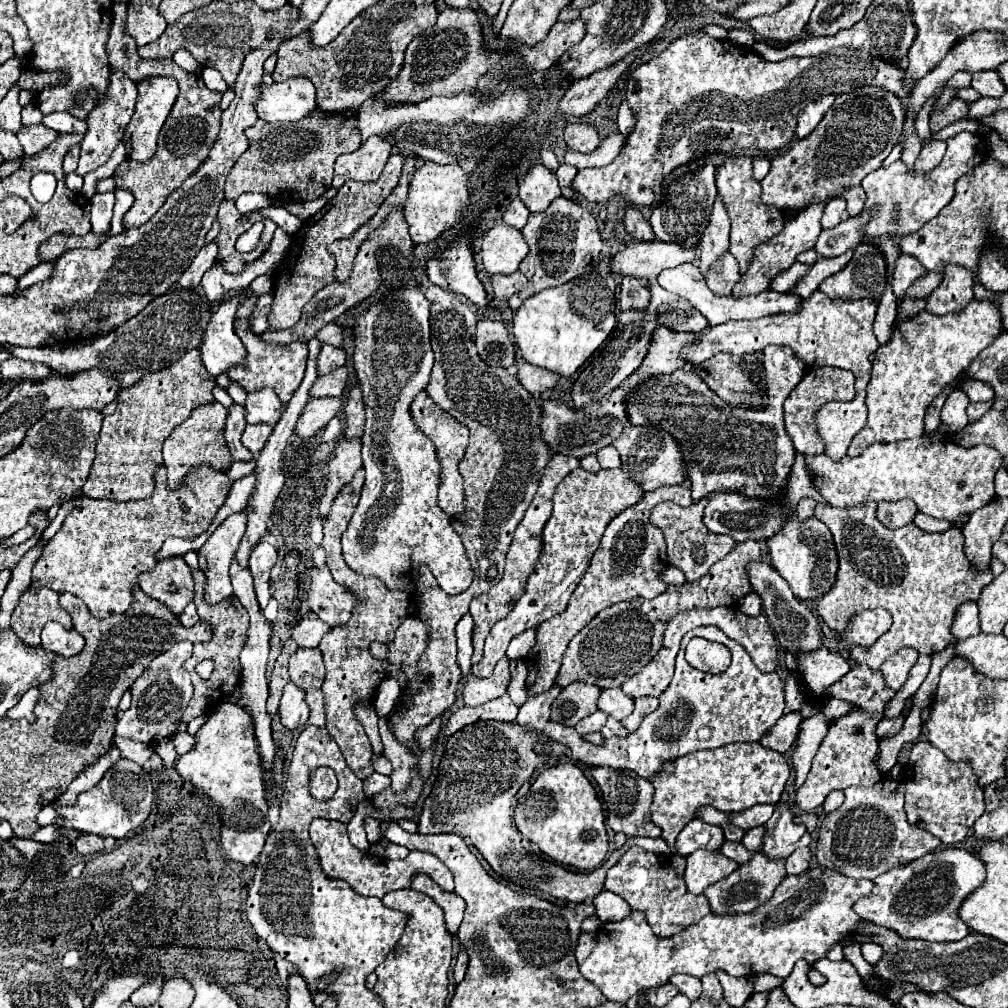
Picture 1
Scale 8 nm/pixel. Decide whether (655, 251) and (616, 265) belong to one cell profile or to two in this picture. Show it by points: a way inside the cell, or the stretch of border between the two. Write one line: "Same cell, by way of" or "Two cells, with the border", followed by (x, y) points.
Same cell, by way of (636, 259)

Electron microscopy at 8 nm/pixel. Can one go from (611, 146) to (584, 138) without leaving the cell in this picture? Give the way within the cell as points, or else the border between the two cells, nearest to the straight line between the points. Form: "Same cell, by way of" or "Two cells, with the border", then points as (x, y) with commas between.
Two cells, with the border (569, 149), (580, 151), (581, 153), (592, 153), (600, 145), (602, 138)

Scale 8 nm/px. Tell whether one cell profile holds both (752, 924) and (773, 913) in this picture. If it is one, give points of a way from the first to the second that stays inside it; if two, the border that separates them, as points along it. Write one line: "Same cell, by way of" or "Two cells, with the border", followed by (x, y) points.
Same cell, by way of (763, 913)

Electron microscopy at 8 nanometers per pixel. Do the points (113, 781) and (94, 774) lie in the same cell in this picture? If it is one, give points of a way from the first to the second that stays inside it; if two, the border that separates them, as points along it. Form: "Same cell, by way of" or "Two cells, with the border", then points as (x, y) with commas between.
Two cells, with the border (57, 806), (74, 805), (81, 791), (87, 792), (89, 789), (94, 788), (113, 765)

